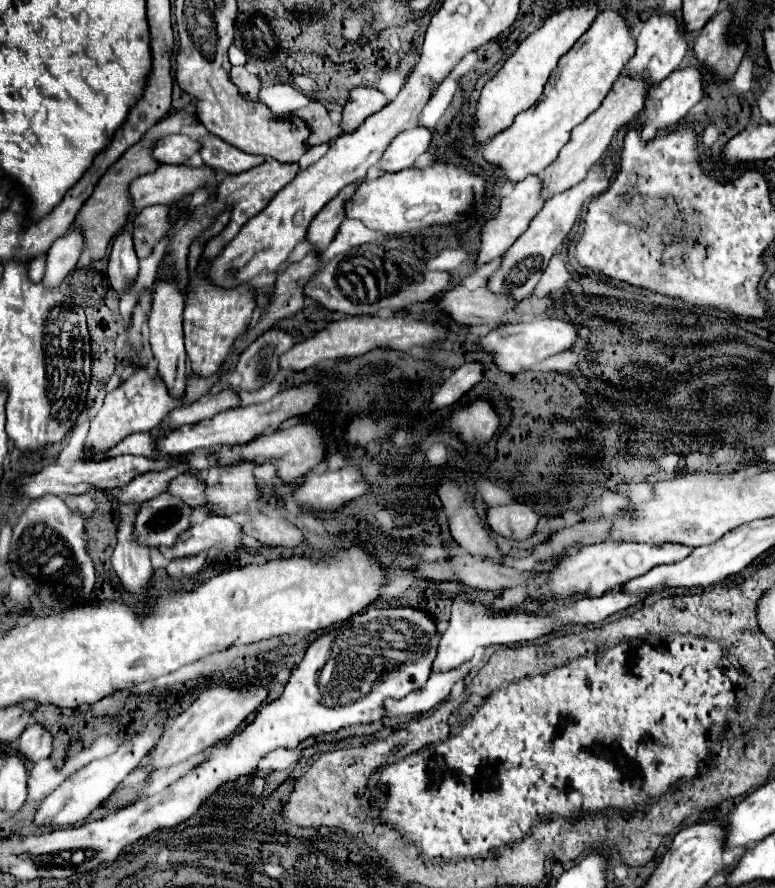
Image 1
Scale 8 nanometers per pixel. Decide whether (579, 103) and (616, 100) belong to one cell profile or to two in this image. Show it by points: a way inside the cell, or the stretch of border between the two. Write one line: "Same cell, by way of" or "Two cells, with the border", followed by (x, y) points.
Two cells, with the border (569, 142), (572, 130), (578, 124), (585, 122), (588, 116), (600, 107), (600, 104), (602, 104), (608, 92), (612, 89), (618, 76), (624, 72)

